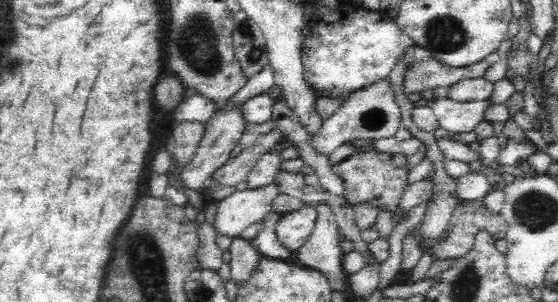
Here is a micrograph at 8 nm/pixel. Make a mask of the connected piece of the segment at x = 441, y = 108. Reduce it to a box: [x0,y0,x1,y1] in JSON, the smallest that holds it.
[430,97,492,133]

